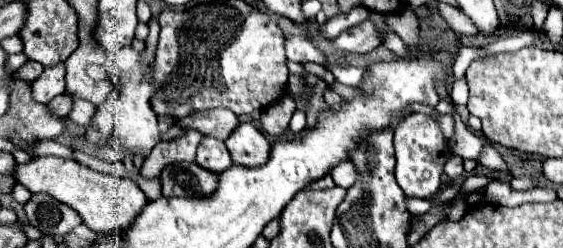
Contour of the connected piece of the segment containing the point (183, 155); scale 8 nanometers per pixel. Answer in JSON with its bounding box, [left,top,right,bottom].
[140,130,202,178]

